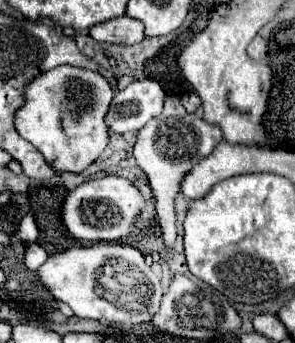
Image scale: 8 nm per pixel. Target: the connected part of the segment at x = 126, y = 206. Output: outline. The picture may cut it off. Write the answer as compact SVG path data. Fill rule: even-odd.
M103 176L99 180L87 180L67 192L61 206L61 220L69 234L77 240L117 242L133 230L133 218L137 218L141 206L143 198L127 178Z

